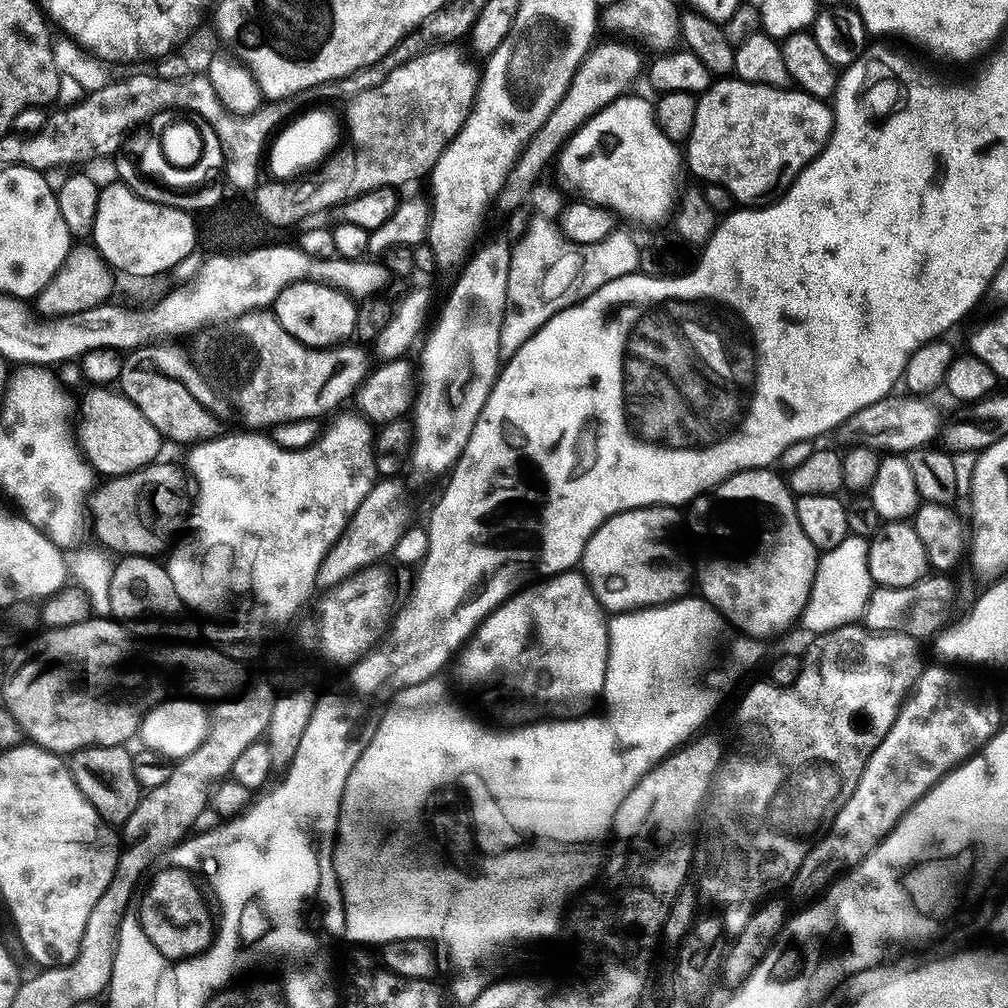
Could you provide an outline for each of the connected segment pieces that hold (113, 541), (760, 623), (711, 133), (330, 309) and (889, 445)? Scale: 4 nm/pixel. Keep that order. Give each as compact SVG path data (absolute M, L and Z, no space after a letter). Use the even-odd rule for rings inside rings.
M153 462L144 468L134 470L130 474L113 476L100 482L104 484L97 483L95 485L90 497L90 528L91 531L92 528L96 531L96 536L105 544L105 546L103 545L105 549L113 548L114 551L120 552L116 554L155 557L160 554L156 552L162 551L161 553L163 553L169 547L173 537L185 527L188 514L192 511L194 503L189 477L183 467L180 469L175 468L172 464L160 463Z
M771 467L747 468L744 472L736 472L732 476L727 476L712 491L705 492L704 495L691 501L690 507L687 509L687 511L689 510L688 516L686 512L686 524L688 520L689 526L692 527L692 536L696 539L697 546L700 547L700 569L697 567L694 572L698 584L700 580L699 595L707 600L712 607L718 609L733 628L753 638L776 636L779 632L786 631L796 619L799 621L803 617L804 607L808 605L810 598L818 559L818 549L814 546L814 542L810 542L810 538L806 538L806 533L802 531L802 522L798 522L796 497L792 495L792 490L788 487L785 477L783 475L775 476L772 471Z
M720 78L699 93L694 110L694 130L686 141L686 168L704 184L726 186L740 206L756 206L788 191L802 171L832 136L833 109L819 96L795 87L775 88L735 78Z
M298 282L286 286L286 290L278 294L274 311L278 322L282 322L289 334L309 348L331 348L345 343L353 335L357 305L353 297L338 288L314 282Z
M887 396L880 399L878 402L871 403L870 406L863 407L851 415L850 418L844 421L837 429L836 435L849 447L864 445L867 448L872 448L882 454L908 454L916 449L925 447L933 437L937 437L942 426L942 419L937 410L928 402L927 399L918 396Z

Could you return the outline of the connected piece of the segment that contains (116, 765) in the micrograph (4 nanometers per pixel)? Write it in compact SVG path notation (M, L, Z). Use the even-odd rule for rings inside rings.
M124 746L79 748L78 751L71 753L70 767L78 790L82 790L90 806L98 810L98 814L106 823L123 826L130 818L130 814L134 813L142 797L138 778L134 778L132 752Z

